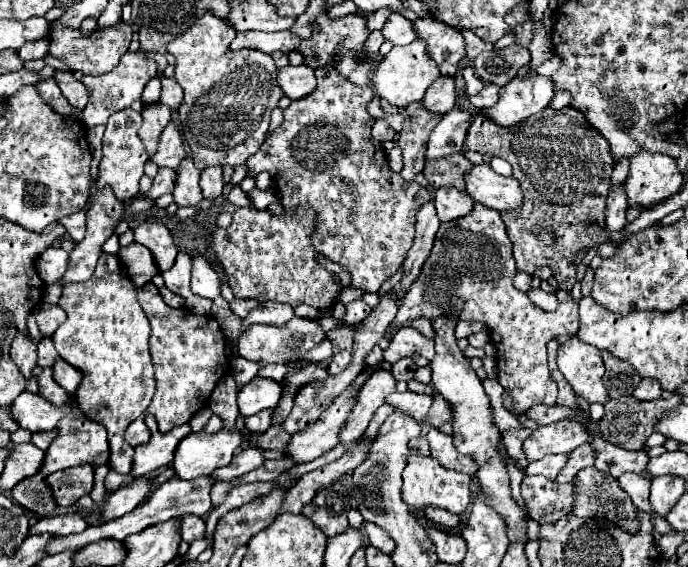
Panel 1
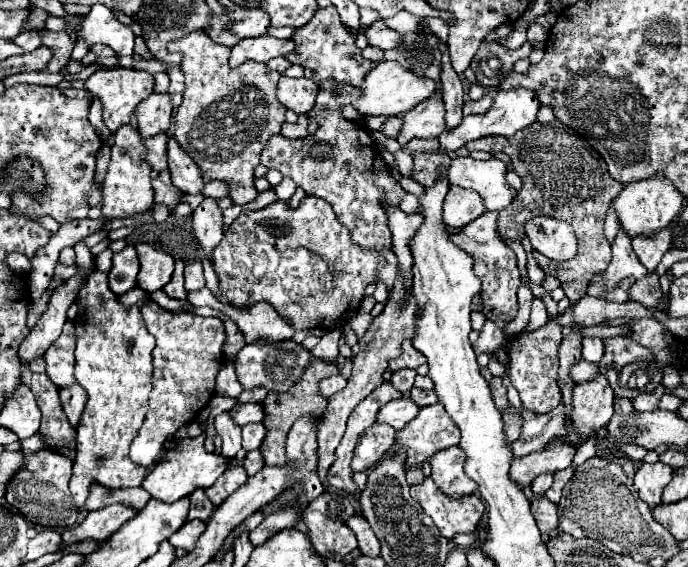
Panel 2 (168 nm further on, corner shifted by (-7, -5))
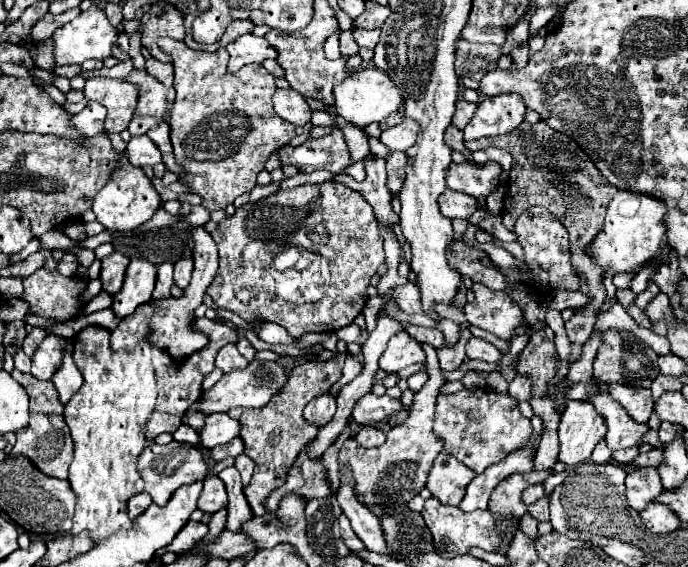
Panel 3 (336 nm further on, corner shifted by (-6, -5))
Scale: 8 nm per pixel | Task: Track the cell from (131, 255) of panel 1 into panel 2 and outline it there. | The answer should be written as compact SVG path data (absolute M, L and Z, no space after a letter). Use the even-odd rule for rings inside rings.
M126 245L120 253L112 255L112 267L108 271L108 285L112 293L122 295L136 287L136 275L140 271L138 255L134 245Z

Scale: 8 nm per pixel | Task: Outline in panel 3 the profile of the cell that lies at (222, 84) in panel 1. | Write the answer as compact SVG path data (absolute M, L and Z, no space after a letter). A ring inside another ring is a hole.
M171 37L159 39L159 47L173 57L175 67L177 97L169 113L169 125L175 161L183 165L183 169L187 169L187 177L183 177L183 181L191 187L193 193L205 199L203 207L207 207L209 211L227 209L227 205L231 205L239 195L249 193L255 187L257 173L263 171L265 161L271 157L271 153L279 147L289 145L289 141L295 137L295 125L283 121L273 111L271 97L277 91L275 77L263 65L257 63L251 63L247 65L247 69L241 69L235 75L231 75L227 71L227 51L223 47L219 47L213 53L195 51L187 47L183 41ZM217 75L223 75L223 81L217 81Z

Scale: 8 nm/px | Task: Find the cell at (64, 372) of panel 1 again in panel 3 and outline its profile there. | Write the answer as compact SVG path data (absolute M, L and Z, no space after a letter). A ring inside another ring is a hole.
M47 335L45 341L39 345L39 349L33 355L31 375L35 375L37 379L51 379L55 371L61 367L67 345L69 345L67 337Z

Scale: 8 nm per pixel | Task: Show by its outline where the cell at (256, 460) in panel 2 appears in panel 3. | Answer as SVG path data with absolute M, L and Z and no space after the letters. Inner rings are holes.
M243 453L243 455L239 455L239 457L235 459L235 469L241 473L243 485L247 485L247 483L251 481L251 475L253 475L253 467L255 467L255 463L253 463L253 461L251 461L251 457L247 457L245 453Z

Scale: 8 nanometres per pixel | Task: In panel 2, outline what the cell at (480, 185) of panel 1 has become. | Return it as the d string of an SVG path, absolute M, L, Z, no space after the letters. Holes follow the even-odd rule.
M456 157L448 169L448 179L450 179L450 185L458 185L464 189L476 191L482 197L484 207L488 211L502 211L516 197L516 191L506 183L506 173L508 173L508 167L500 159L476 161L472 157Z

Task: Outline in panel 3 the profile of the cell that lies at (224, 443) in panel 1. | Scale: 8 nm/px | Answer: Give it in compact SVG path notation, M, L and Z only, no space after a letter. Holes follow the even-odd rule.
M171 441L169 445L149 443L139 455L139 471L145 481L145 491L153 497L153 503L165 505L181 485L205 481L209 477L209 461L203 457L201 449L191 443L179 443L179 441Z

